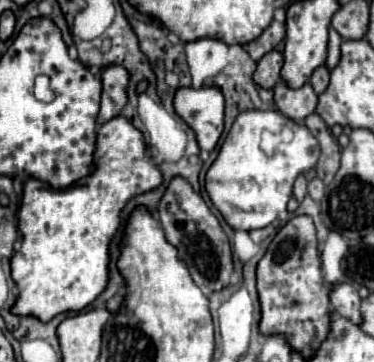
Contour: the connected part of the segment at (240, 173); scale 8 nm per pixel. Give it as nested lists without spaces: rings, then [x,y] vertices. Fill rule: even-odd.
[[[248,109],[236,117],[216,161],[210,165],[206,173],[206,191],[212,203],[216,205],[216,209],[222,213],[222,217],[232,229],[236,231],[238,229],[244,229],[244,231],[262,229],[274,223],[278,215],[286,211],[296,177],[312,169],[318,161],[318,155],[320,155],[318,141],[308,131],[306,125],[292,123],[280,111]],[[284,123],[292,125],[294,137],[288,143],[282,143],[274,155],[266,155],[260,149],[262,131],[264,129],[278,131]]]

